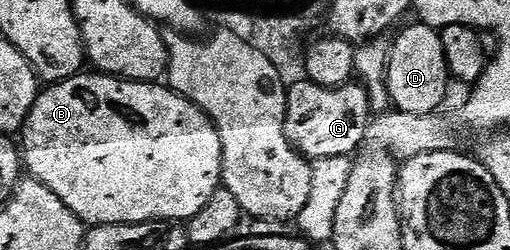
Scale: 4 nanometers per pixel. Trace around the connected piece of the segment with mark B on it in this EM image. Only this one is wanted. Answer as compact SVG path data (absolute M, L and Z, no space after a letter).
M81 71L75 77L49 84L41 88L35 103L30 107L30 115L24 121L22 130L22 165L28 169L35 180L40 181L85 226L95 227L97 225L141 225L147 221L158 221L161 223L187 223L214 195L214 191L221 188L222 178L222 143L218 139L218 131L214 123L203 111L192 101L188 101L182 95L175 93L171 87L164 83L153 83L151 81L125 81L123 77L110 77L99 71Z

